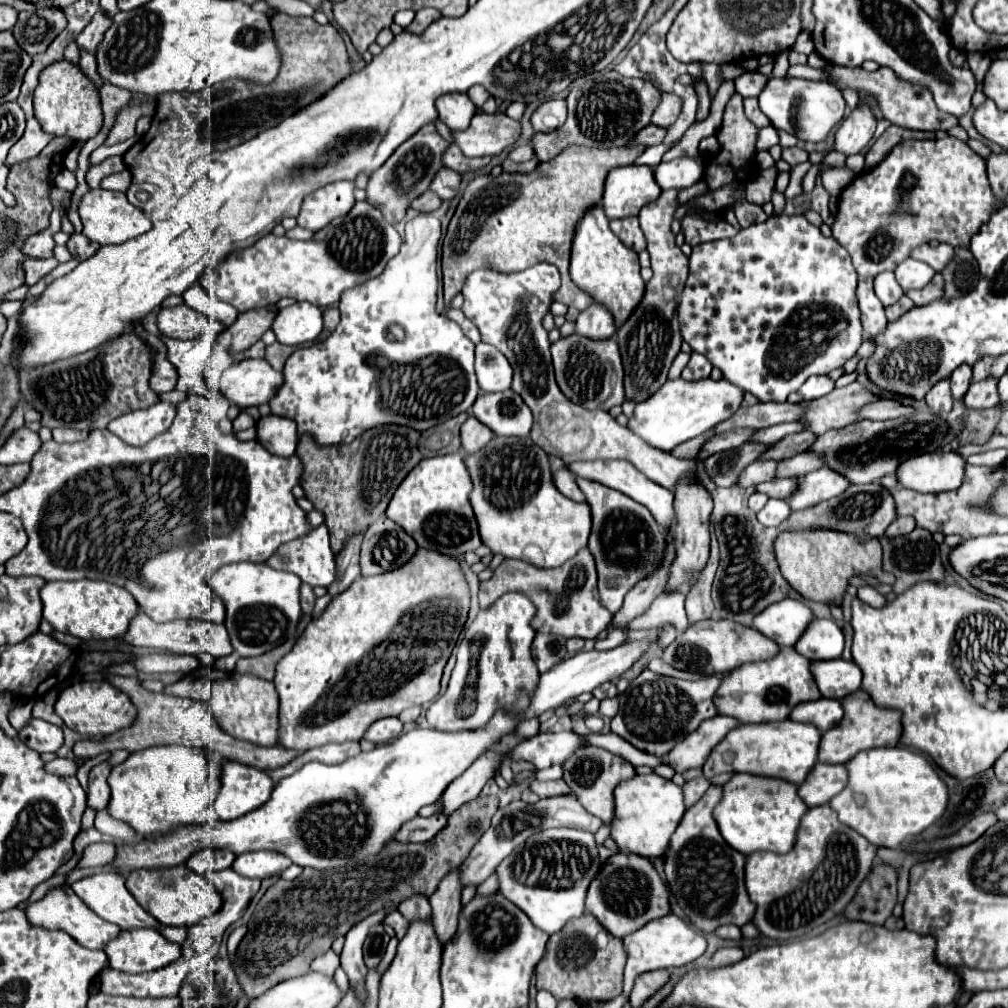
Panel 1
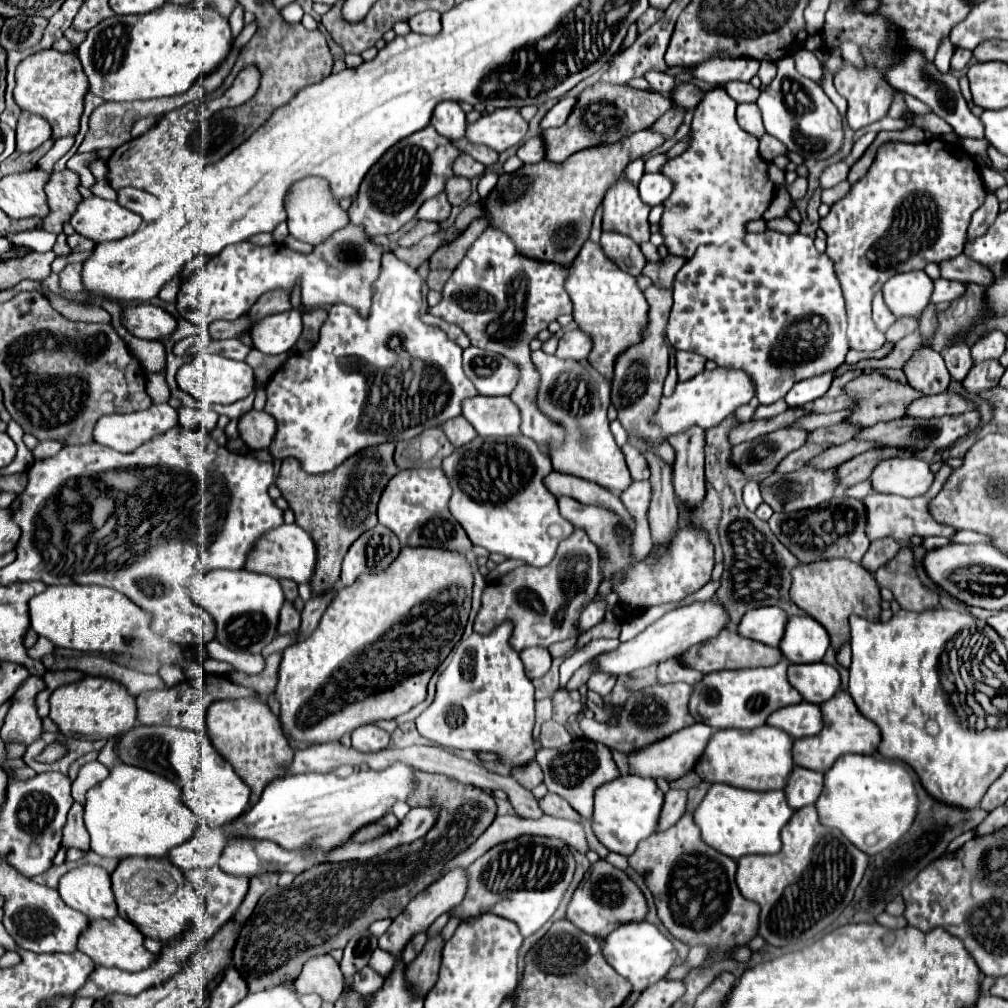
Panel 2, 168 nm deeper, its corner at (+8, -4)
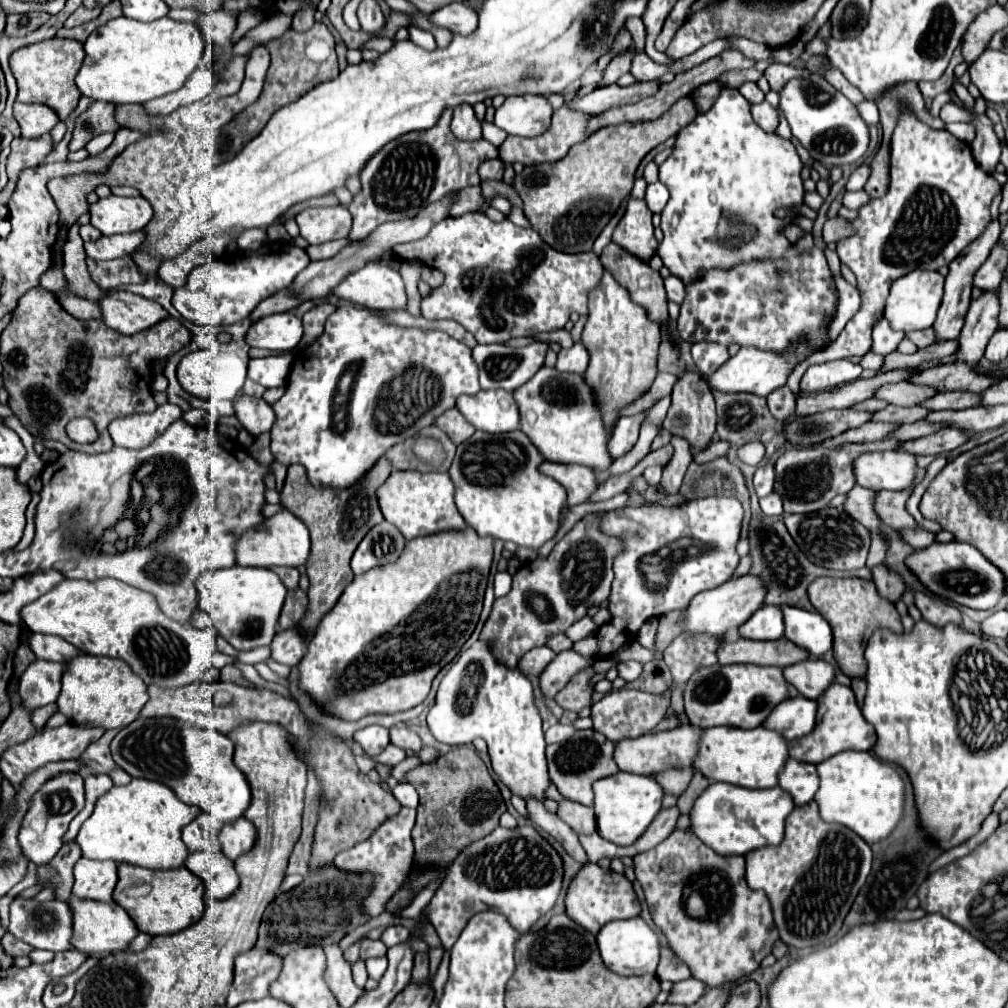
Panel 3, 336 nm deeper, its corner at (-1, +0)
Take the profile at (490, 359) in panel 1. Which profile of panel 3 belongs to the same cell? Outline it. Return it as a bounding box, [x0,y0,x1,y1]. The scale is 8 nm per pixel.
[472,342,548,392]

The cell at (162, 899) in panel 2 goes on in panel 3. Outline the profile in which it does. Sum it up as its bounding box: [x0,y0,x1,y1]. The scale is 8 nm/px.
[114,864,204,936]

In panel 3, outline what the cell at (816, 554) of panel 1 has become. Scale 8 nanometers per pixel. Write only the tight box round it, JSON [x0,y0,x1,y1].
[808,578,902,678]

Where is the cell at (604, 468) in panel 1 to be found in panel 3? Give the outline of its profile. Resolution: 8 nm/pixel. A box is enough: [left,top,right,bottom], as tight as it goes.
[514,366,614,472]

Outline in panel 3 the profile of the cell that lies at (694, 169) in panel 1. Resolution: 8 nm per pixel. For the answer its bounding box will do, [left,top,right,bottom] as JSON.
[646,182,670,212]

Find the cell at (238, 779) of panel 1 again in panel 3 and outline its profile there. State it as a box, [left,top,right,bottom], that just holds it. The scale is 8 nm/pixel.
[110,718,250,824]

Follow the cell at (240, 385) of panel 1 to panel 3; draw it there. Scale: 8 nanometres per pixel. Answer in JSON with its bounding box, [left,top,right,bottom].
[178,350,248,400]

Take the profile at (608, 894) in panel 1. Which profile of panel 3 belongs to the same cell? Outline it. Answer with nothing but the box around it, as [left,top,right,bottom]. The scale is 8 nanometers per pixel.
[566,864,640,934]

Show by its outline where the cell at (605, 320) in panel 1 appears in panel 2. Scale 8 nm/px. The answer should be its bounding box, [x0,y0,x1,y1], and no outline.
[555,328,591,360]

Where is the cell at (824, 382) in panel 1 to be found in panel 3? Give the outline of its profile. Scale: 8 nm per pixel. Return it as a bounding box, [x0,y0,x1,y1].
[800,360,862,394]

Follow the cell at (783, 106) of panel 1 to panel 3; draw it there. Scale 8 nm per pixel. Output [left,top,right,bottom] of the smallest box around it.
[778,74,868,168]

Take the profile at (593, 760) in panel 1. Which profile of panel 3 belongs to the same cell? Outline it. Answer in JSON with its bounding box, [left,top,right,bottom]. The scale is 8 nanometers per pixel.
[546,730,620,806]

